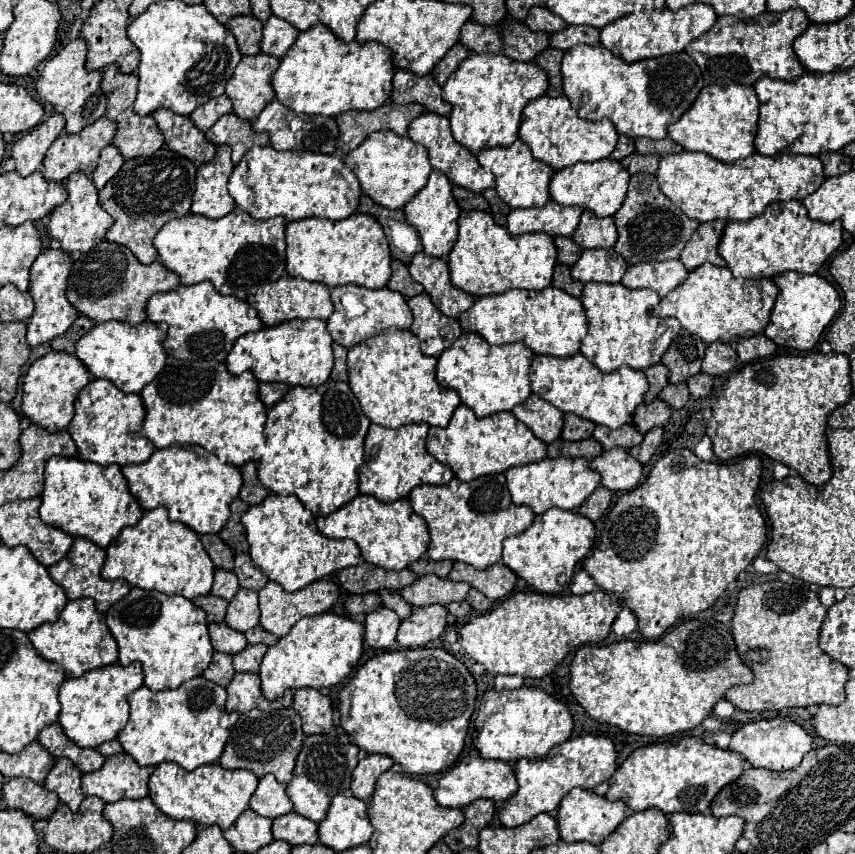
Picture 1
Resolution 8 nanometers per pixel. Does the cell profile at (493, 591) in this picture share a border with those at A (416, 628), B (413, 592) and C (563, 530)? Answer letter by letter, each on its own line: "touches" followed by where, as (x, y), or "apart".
A: apart
B: touches (459, 581)
C: touches (509, 568)

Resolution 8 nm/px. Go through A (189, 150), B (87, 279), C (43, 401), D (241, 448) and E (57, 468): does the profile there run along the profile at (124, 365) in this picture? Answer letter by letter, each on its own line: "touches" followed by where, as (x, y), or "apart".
A: apart
B: touches (123, 321)
C: touches (84, 364)
D: touches (156, 375)
E: apart

